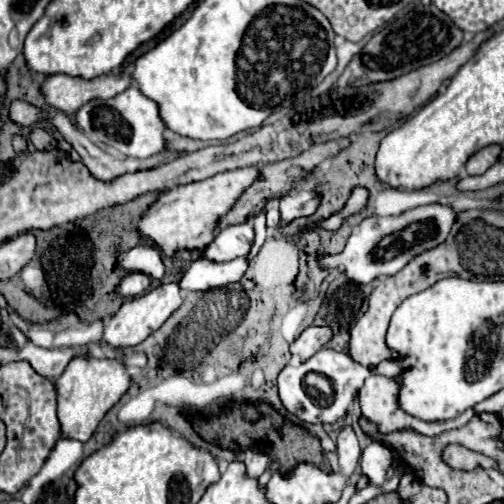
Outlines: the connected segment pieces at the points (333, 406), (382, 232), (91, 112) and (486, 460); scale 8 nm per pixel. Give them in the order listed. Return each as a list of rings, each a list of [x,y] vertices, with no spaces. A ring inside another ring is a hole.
[[[320,349],[318,353],[314,353],[308,361],[304,361],[300,365],[286,365],[278,375],[278,391],[280,391],[280,399],[282,399],[284,407],[288,409],[288,413],[298,417],[300,421],[304,421],[304,423],[336,423],[338,419],[346,417],[348,409],[352,407],[352,403],[354,403],[354,399],[356,399],[356,395],[358,395],[358,391],[364,385],[364,379],[368,375],[379,374],[394,378],[401,371],[402,369],[390,360],[382,361],[370,369],[356,363],[348,353]],[[308,373],[324,375],[330,381],[330,391],[320,391],[316,387],[306,385],[304,377]]]
[[[446,205],[416,207],[400,217],[364,219],[360,225],[352,229],[346,249],[342,251],[344,275],[358,285],[366,285],[382,275],[396,275],[412,257],[416,257],[416,253],[422,253],[424,249],[432,249],[438,243],[442,243],[450,233],[454,219],[456,211],[452,211]],[[420,225],[426,225],[426,229],[422,229]]]
[[[130,85],[128,89],[124,89],[116,97],[92,99],[92,101],[84,103],[80,109],[76,109],[74,117],[90,141],[94,141],[94,143],[100,141],[100,143],[120,151],[126,157],[146,159],[166,147],[166,141],[162,137],[164,123],[158,117],[156,103],[150,101],[148,97],[144,97],[136,89],[136,85]]]
[[[446,445],[444,451],[442,451],[442,461],[446,465],[450,465],[452,469],[462,469],[462,471],[472,471],[476,467],[490,469],[490,467],[498,465],[492,457],[470,451],[470,449],[462,447],[462,445]]]

